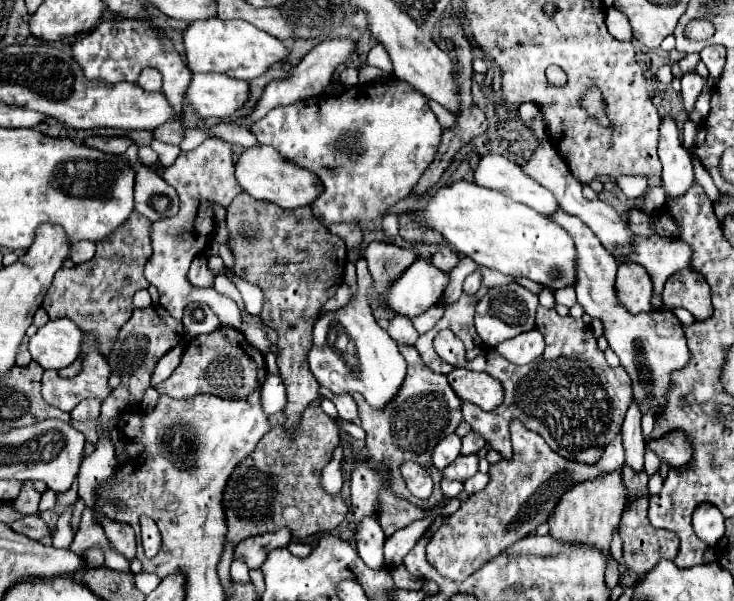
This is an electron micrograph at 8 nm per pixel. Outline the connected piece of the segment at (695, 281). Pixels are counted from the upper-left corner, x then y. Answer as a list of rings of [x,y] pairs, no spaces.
[[[691,268],[685,272],[675,272],[667,278],[663,304],[667,308],[685,308],[695,316],[695,320],[707,320],[713,314],[709,284]]]

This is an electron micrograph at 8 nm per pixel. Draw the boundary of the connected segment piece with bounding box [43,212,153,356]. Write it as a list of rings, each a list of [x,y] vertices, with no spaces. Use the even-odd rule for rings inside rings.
[[[131,214],[131,222],[121,226],[111,238],[97,242],[97,252],[93,260],[83,262],[73,268],[61,268],[53,284],[43,300],[43,308],[47,310],[49,318],[69,318],[73,320],[83,332],[95,334],[101,354],[109,354],[111,346],[115,344],[119,328],[131,316],[119,316],[119,306],[127,308],[135,290],[149,288],[149,282],[143,276],[143,266],[151,258],[151,220],[141,214]],[[129,278],[129,284],[123,282]]]

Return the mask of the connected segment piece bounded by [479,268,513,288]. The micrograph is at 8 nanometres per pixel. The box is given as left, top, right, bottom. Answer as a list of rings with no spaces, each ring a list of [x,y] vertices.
[[[479,268],[481,272],[481,278],[483,278],[483,286],[503,286],[503,284],[509,284],[513,282],[513,278],[505,276],[505,274],[499,274],[495,270],[487,270],[487,268]]]

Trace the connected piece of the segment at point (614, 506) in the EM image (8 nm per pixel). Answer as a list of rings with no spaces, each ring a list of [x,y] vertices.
[[[619,470],[611,474],[603,474],[597,480],[573,486],[571,490],[567,490],[567,494],[563,494],[563,498],[559,500],[559,506],[555,508],[555,514],[549,518],[549,536],[559,542],[591,544],[605,556],[609,566],[613,562],[609,544],[611,544],[613,532],[619,526],[623,508],[625,508],[625,486]]]

